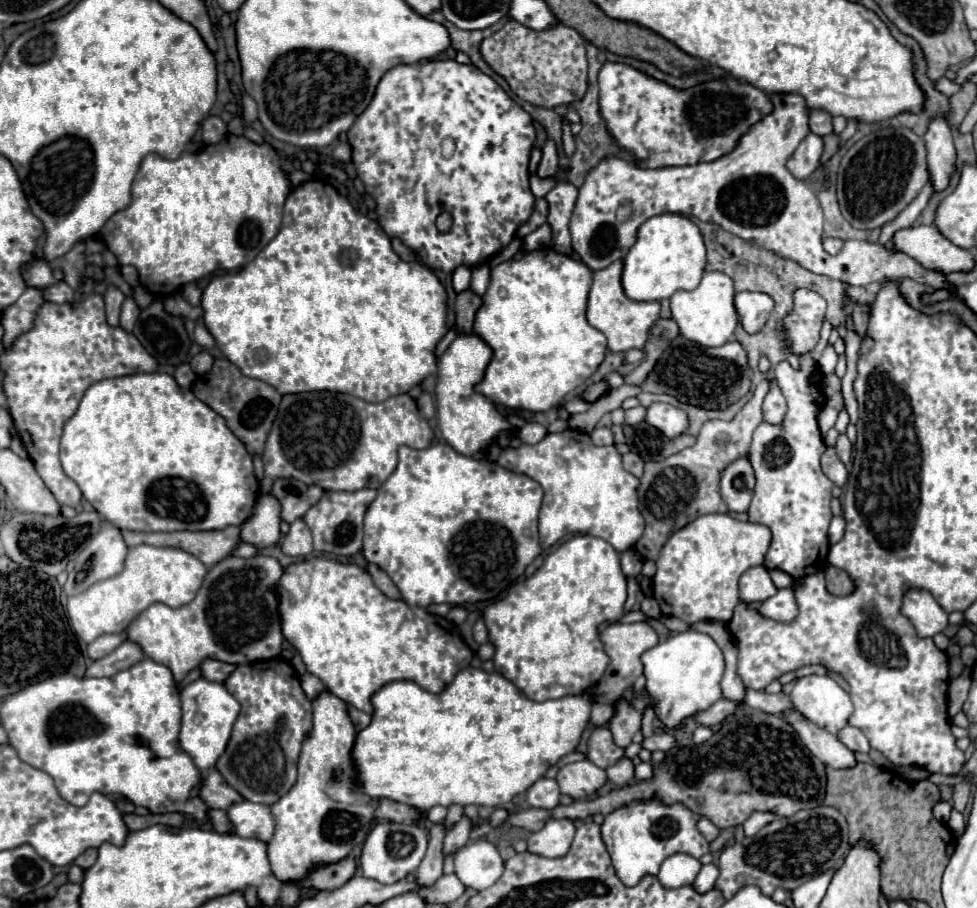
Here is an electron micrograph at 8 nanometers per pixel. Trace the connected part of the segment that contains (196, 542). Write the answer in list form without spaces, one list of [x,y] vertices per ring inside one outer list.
[[[229,526],[213,532],[123,532],[129,548],[137,544],[151,544],[163,548],[181,548],[197,556],[205,566],[213,566],[227,558],[239,544],[239,526]]]

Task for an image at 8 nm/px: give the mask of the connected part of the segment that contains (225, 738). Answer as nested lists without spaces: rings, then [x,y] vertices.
[[[199,678],[183,688],[183,714],[181,714],[181,748],[193,758],[199,770],[207,770],[217,764],[219,756],[225,752],[225,746],[231,738],[231,728],[239,716],[241,704],[227,692],[221,682],[211,682]]]

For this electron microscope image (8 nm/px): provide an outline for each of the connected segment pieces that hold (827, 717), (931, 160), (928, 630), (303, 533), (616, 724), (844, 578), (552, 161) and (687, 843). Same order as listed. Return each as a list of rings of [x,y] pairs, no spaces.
[[[831,676],[799,678],[791,700],[795,710],[831,734],[837,734],[853,712],[849,694]]]
[[[943,116],[931,120],[923,140],[927,146],[927,164],[931,182],[935,190],[945,190],[955,170],[955,146],[949,122]]]
[[[909,590],[903,598],[901,612],[913,622],[921,638],[931,638],[947,628],[947,612],[925,590]]]
[[[295,520],[291,524],[291,530],[281,542],[281,550],[289,556],[307,556],[313,552],[313,538],[303,520]]]
[[[633,700],[631,704],[629,702],[617,704],[609,730],[613,734],[613,742],[619,748],[627,748],[631,744],[633,734],[641,728],[641,708],[647,704],[649,700]]]
[[[827,566],[823,572],[825,572],[827,590],[829,590],[831,594],[835,594],[835,596],[845,596],[845,594],[849,594],[849,592],[853,590],[853,582],[851,582],[851,578],[849,578],[843,570],[839,570],[839,568],[835,568],[835,566]]]
[[[547,140],[545,146],[543,146],[543,158],[539,162],[539,168],[537,168],[537,176],[539,178],[551,178],[557,174],[557,148],[555,148],[555,142],[553,140]]]
[[[635,800],[605,816],[601,824],[601,836],[611,856],[615,874],[625,886],[635,886],[643,876],[655,876],[665,858],[683,852],[693,858],[701,858],[709,852],[709,842],[697,830],[697,812],[689,812],[683,804],[661,804],[661,800]]]

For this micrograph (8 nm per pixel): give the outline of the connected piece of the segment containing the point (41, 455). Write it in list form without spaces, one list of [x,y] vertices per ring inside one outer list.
[[[85,294],[79,304],[51,304],[51,302],[43,304],[37,312],[33,330],[19,336],[9,350],[3,350],[1,370],[5,372],[3,390],[9,400],[11,418],[17,426],[17,432],[23,440],[23,446],[27,448],[27,454],[37,474],[43,478],[45,486],[53,492],[59,504],[67,504],[75,508],[81,502],[81,490],[63,472],[59,462],[59,438],[63,432],[63,424],[75,414],[79,400],[83,398],[85,390],[91,384],[105,378],[117,378],[117,376],[127,376],[135,372],[155,372],[157,362],[153,360],[153,356],[149,356],[149,352],[145,352],[145,348],[133,334],[125,332],[123,328],[111,328],[107,324],[103,296]]]

